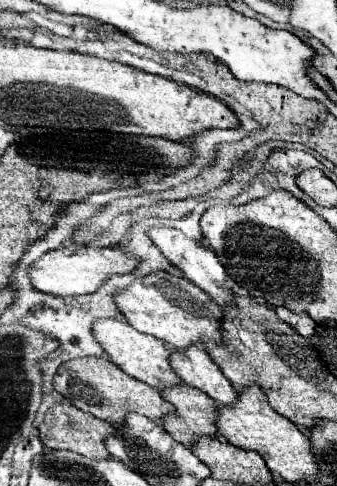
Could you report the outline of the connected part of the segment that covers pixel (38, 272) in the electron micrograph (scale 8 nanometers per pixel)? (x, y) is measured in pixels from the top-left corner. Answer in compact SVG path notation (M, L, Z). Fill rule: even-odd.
M70 246L44 254L34 266L30 266L30 278L36 290L54 296L78 296L96 292L108 278L118 274L132 274L138 268L138 256L126 254L118 248L92 248L92 246Z

